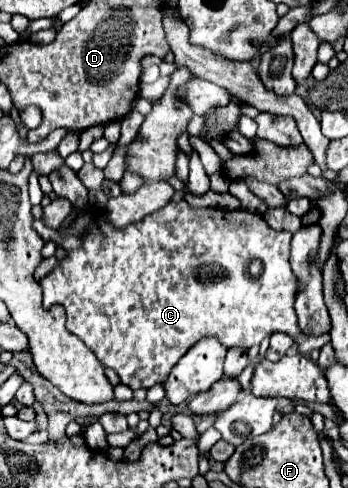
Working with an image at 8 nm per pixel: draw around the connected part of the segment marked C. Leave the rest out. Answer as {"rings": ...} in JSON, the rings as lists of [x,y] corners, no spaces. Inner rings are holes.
{"rings":[[[179,200],[179,202],[169,202],[165,208],[145,216],[141,222],[129,224],[125,228],[115,228],[107,222],[107,214],[105,214],[107,210],[97,210],[97,212],[103,212],[103,214],[91,214],[93,220],[91,220],[87,232],[81,234],[81,242],[83,242],[81,248],[71,250],[65,258],[59,258],[55,268],[47,276],[41,278],[43,306],[45,308],[51,308],[53,304],[63,306],[65,314],[67,314],[65,328],[71,334],[75,334],[77,338],[81,338],[85,342],[85,346],[89,346],[95,352],[95,356],[101,360],[101,364],[105,368],[113,368],[119,374],[121,382],[127,384],[129,388],[151,388],[151,386],[163,382],[169,376],[171,368],[177,364],[177,360],[191,346],[195,346],[201,338],[207,338],[207,336],[219,338],[219,342],[225,348],[249,350],[251,346],[259,346],[265,336],[271,336],[273,332],[285,332],[295,340],[301,354],[307,354],[311,350],[319,350],[331,340],[329,336],[309,338],[309,336],[303,336],[303,332],[299,332],[297,316],[295,316],[295,310],[293,310],[293,302],[295,302],[295,294],[297,294],[297,278],[291,272],[291,266],[289,266],[291,234],[289,232],[277,232],[277,230],[269,228],[267,222],[259,214],[253,214],[253,212],[247,212],[247,210],[233,210],[231,212],[231,210],[225,210],[225,208],[193,208],[185,200]],[[253,260],[259,260],[259,264],[261,264],[259,274],[253,274],[249,270]]]}

